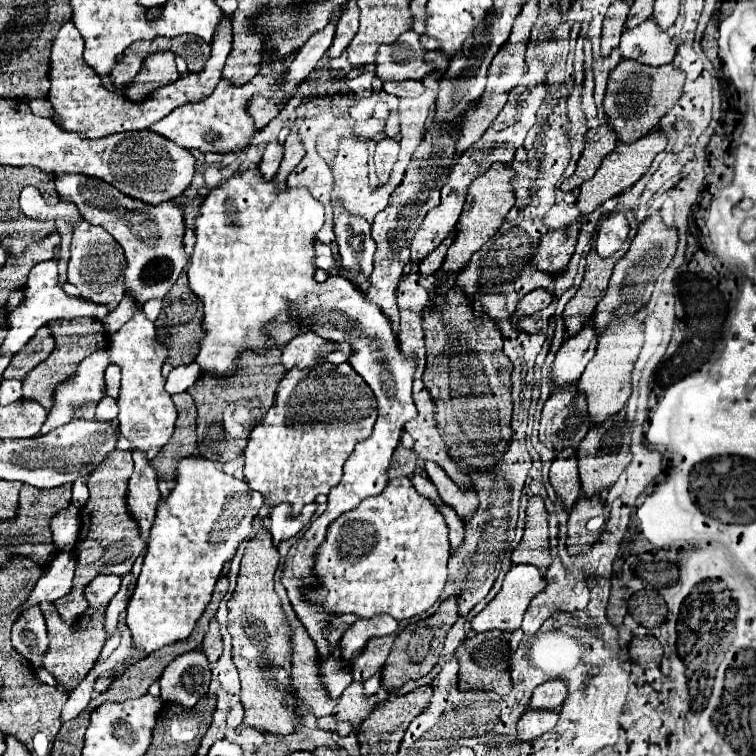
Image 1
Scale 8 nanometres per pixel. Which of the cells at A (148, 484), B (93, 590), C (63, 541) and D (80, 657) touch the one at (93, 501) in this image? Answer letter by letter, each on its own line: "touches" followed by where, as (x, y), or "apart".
A: touches (125, 503)
B: touches (93, 579)
C: touches (79, 529)
D: touches (63, 619)

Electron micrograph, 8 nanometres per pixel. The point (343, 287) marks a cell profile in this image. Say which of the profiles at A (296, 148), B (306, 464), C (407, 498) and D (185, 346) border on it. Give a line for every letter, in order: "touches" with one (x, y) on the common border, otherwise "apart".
A: touches (276, 184)
B: touches (373, 425)
C: touches (318, 548)
D: touches (202, 313)

